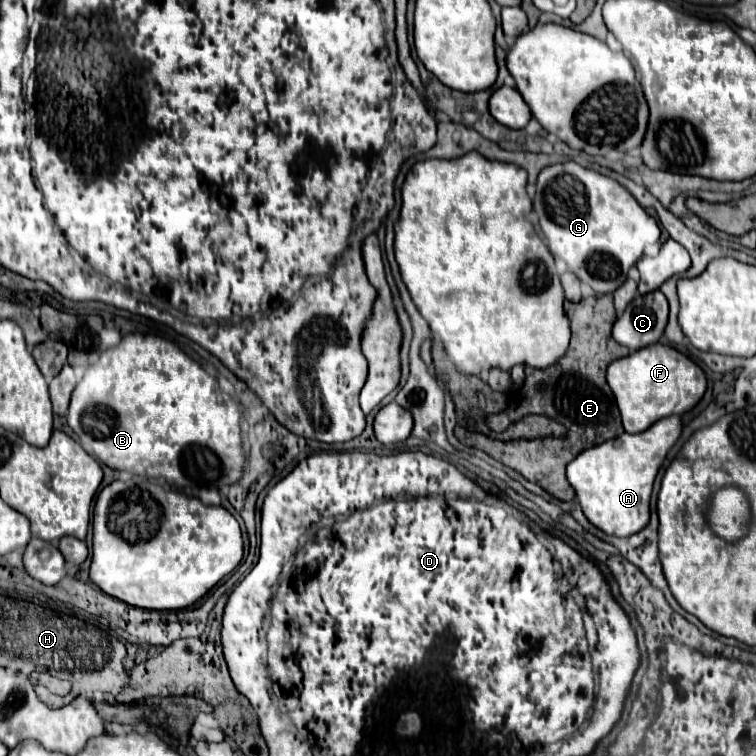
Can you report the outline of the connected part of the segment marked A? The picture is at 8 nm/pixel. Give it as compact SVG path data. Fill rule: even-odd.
M671 415L671 417L659 419L655 425L651 425L643 433L635 433L635 435L623 433L621 437L617 437L613 441L605 441L601 445L581 451L567 465L567 481L575 489L577 501L581 505L581 511L585 513L585 517L597 529L601 529L605 535L629 537L629 535L641 531L649 523L649 499L651 499L655 475L657 475L667 451L673 447L673 443L679 439L679 435L681 435L681 419L677 415Z

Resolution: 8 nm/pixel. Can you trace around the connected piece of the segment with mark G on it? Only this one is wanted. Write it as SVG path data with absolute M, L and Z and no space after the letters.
M573 161L549 165L539 173L533 209L539 217L541 231L549 241L551 255L561 257L567 263L569 271L573 271L583 283L593 287L597 293L613 293L625 281L629 267L633 267L643 255L656 256L660 251L659 225L643 211L635 197L617 181L597 171L585 169Z

